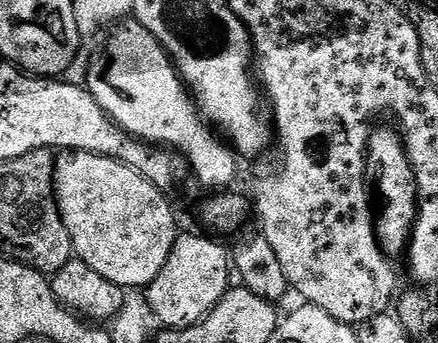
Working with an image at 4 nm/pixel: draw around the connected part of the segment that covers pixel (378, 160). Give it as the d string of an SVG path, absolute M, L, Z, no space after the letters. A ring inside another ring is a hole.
M394 128L379 129L370 134L367 169L372 176L374 173L381 180L381 213L379 209L379 216L375 221L377 242L381 245L382 252L396 259L400 253L402 256L406 252L415 232L419 194L417 180L413 178L413 168L400 132Z

